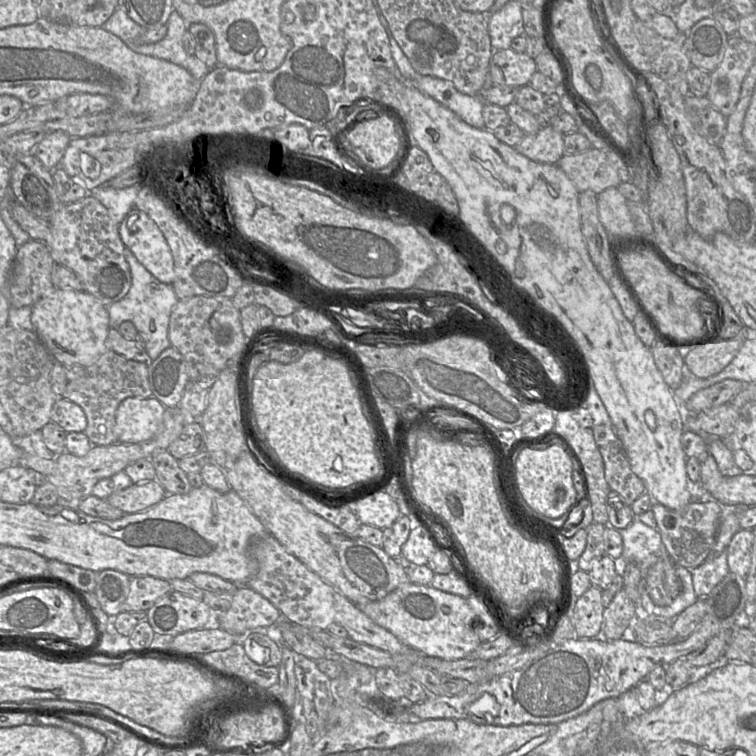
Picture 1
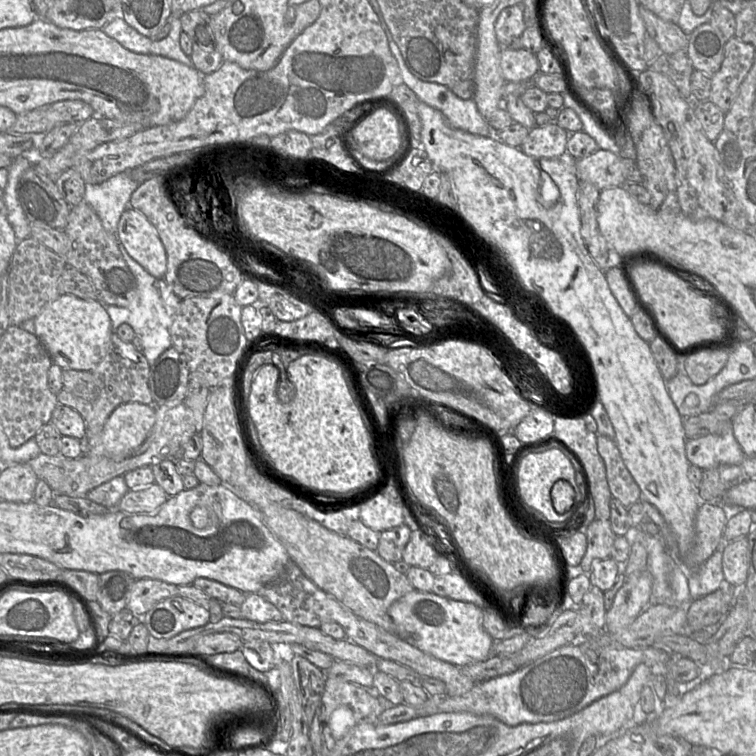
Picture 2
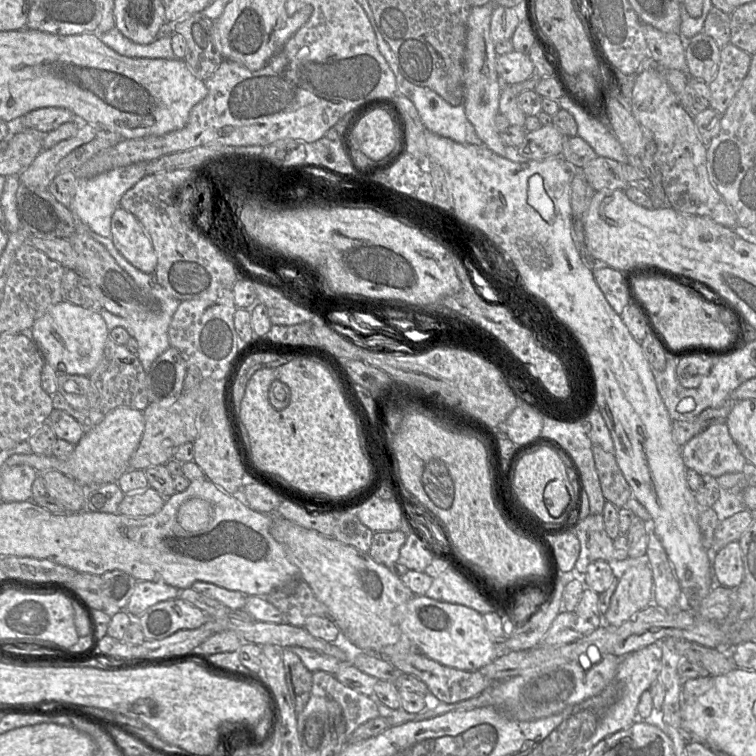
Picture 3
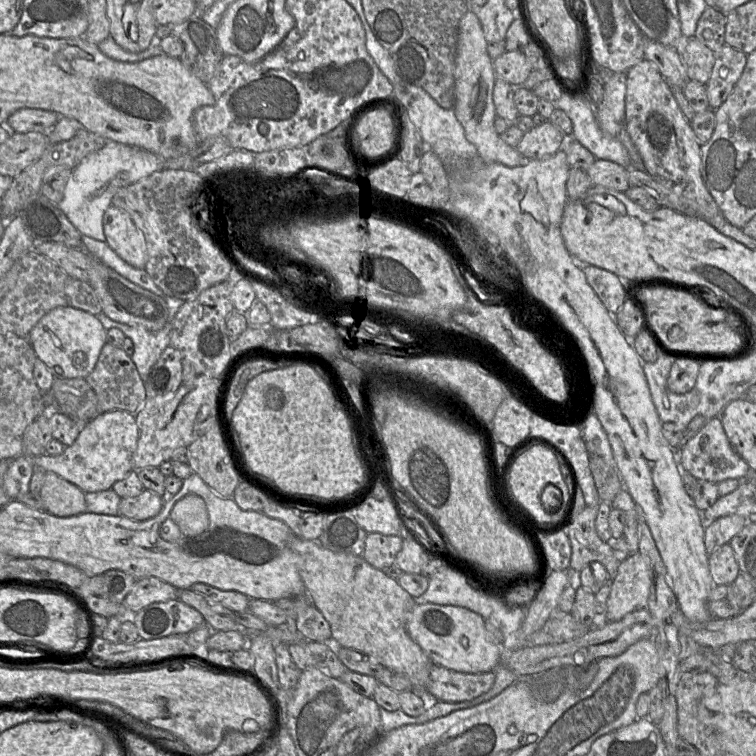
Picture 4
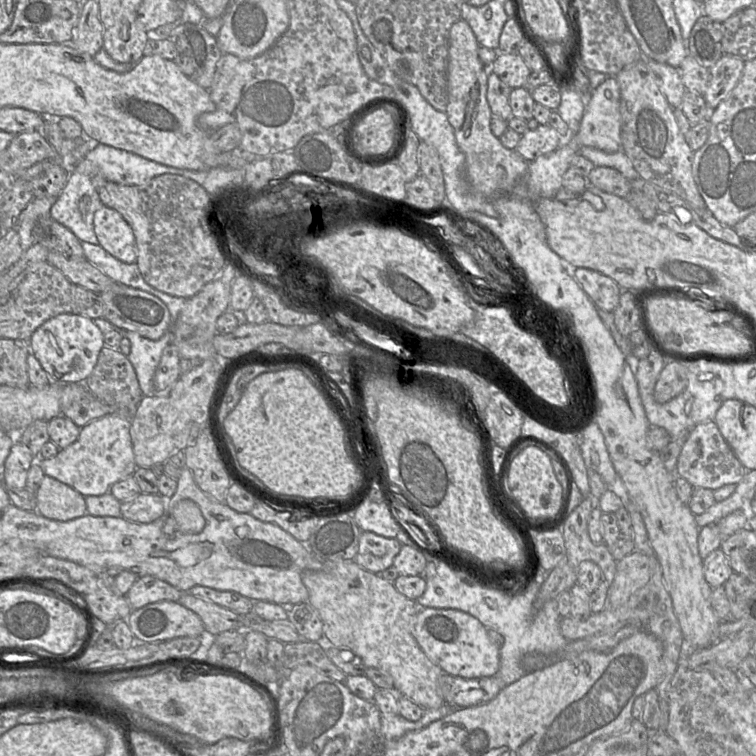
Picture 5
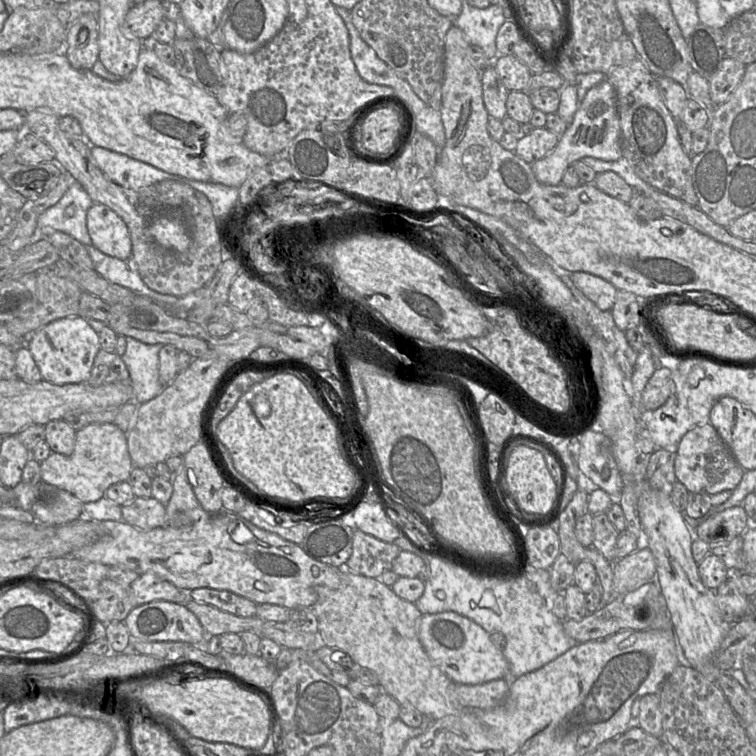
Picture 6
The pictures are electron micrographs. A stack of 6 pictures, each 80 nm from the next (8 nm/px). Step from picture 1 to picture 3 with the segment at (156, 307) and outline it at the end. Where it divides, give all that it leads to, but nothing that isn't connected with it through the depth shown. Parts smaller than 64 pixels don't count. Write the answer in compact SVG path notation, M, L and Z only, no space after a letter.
M92 230L90 231L90 236L106 248L118 265L134 279L138 286L152 295L159 302L159 313L134 313L127 317L121 317L109 312L104 308L100 311L100 314L105 320L109 332L115 327L120 326L126 329L130 336L134 337L138 341L139 349L137 351L137 357L139 358L144 370L147 372L156 358L170 347L168 330L172 317L176 312L181 300L178 300L169 291L167 291L157 281L154 273L143 272L132 265L115 247L111 236L101 236Z

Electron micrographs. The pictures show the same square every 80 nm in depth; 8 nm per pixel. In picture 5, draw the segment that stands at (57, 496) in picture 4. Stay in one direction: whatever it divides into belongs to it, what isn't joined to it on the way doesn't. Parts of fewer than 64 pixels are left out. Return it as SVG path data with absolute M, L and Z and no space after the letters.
M44 475L35 493L36 511L43 517L68 521L87 514L85 497L72 487Z

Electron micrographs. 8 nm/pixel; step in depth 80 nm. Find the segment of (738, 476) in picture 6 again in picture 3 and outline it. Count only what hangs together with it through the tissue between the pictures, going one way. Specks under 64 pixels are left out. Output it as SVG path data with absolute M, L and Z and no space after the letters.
M715 423L703 429L681 447L681 455L687 468L715 478L742 472L747 462L726 423Z

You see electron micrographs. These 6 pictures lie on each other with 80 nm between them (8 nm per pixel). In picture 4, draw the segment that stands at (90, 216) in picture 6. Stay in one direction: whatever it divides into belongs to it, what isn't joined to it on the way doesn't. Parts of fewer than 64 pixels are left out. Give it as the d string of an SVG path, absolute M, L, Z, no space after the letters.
M111 205L103 215L106 243L128 264L145 268L147 247L142 231L128 213Z

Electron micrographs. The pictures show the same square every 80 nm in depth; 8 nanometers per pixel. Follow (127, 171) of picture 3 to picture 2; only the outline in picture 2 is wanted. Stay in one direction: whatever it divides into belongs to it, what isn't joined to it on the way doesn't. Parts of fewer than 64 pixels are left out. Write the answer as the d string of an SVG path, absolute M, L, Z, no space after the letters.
M120 172L99 184L86 184L83 200L97 213L103 227L110 233L116 233L119 219L127 207L132 193L137 189L139 182L133 180L128 172Z

